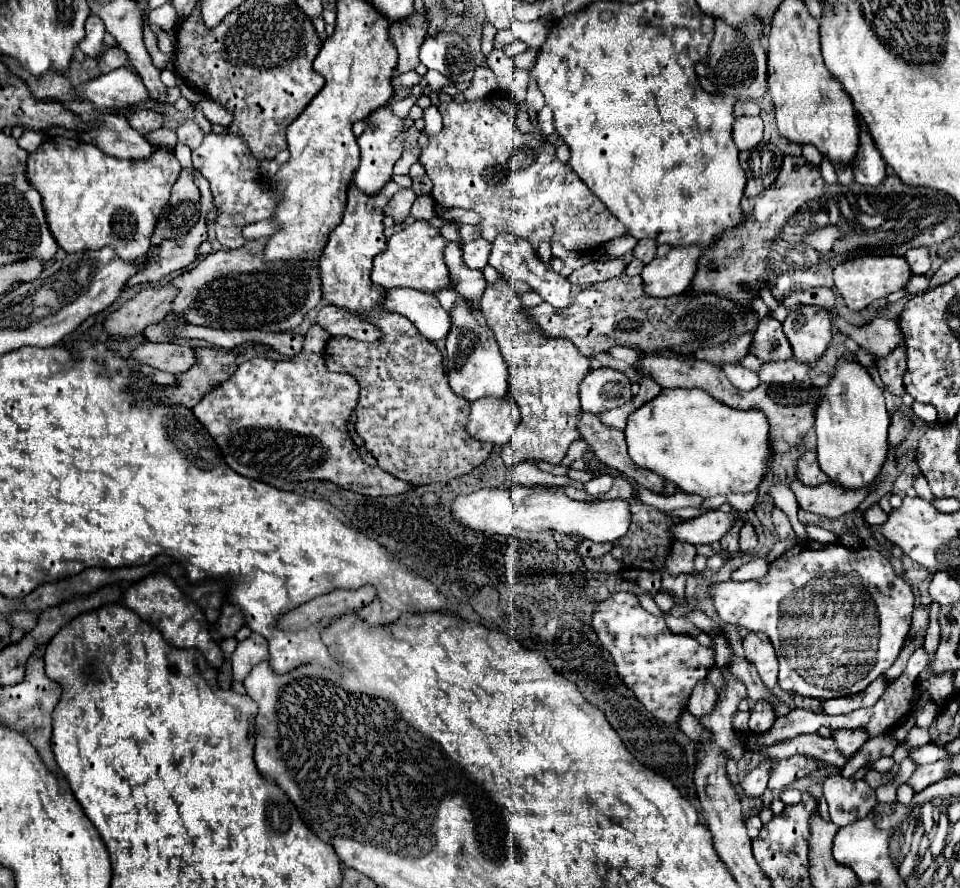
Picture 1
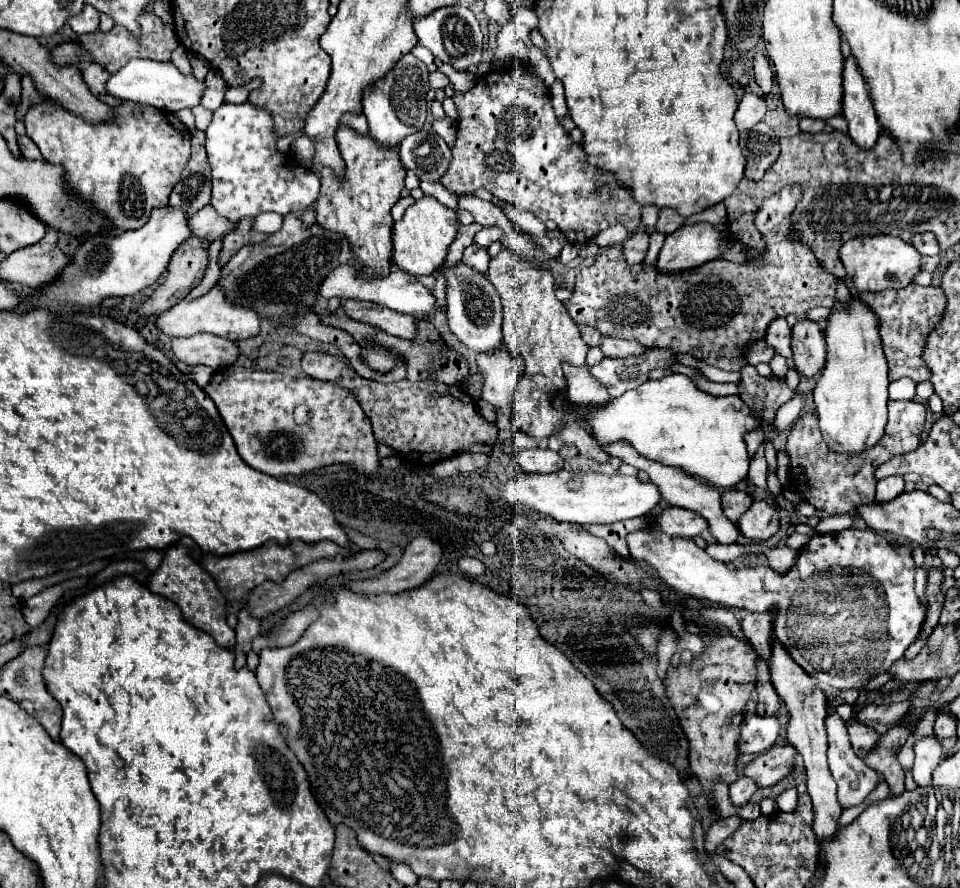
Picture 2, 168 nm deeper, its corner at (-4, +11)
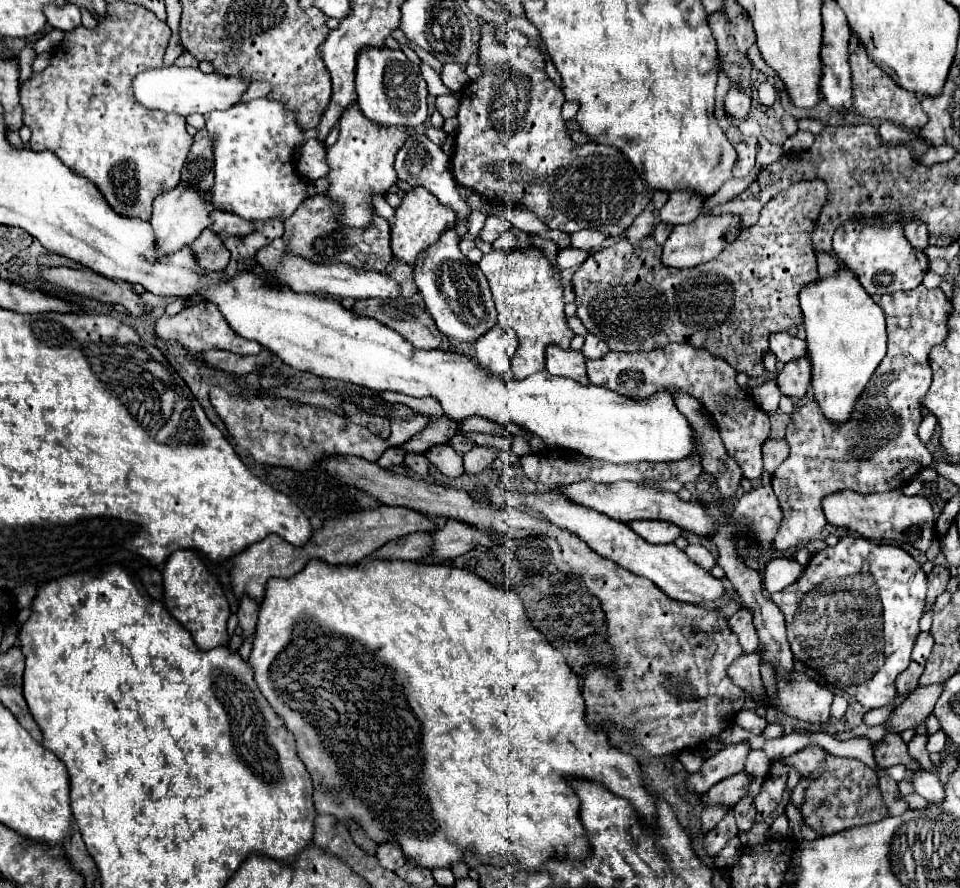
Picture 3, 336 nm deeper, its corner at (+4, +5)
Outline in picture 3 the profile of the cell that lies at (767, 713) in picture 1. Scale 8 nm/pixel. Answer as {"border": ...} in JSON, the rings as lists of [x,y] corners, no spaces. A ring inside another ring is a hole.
{"border":[[[743,653],[741,659],[737,659],[737,663],[733,663],[733,667],[729,667],[729,677],[733,679],[733,683],[737,683],[737,687],[741,687],[743,691],[747,691],[749,695],[755,697],[755,701],[761,707],[767,707],[767,693],[759,675],[759,653]]]}

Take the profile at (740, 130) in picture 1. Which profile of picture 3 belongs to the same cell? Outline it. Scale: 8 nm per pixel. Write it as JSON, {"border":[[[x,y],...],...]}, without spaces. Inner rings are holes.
{"border":[[[729,91],[725,97],[725,111],[735,119],[735,121],[743,121],[747,119],[751,109],[751,97],[739,93],[739,91]]]}

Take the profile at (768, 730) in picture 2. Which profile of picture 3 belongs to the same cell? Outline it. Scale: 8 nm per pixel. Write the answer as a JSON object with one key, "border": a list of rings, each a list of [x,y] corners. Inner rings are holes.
{"border":[[[747,741],[721,745],[721,749],[703,763],[701,771],[689,777],[689,789],[697,793],[707,793],[721,779],[743,771],[749,751],[751,745]]]}

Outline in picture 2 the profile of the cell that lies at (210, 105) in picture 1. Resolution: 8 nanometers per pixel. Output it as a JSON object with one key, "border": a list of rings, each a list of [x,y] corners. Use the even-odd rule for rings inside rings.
{"border":[[[249,83],[249,85],[241,85],[241,87],[231,87],[225,93],[225,101],[227,103],[245,103],[249,93],[257,87],[257,83]]]}

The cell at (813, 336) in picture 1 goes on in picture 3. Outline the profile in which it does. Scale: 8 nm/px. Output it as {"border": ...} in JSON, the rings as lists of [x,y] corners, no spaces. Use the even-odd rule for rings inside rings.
{"border":[[[807,357],[801,359],[793,359],[789,363],[785,363],[783,371],[777,375],[779,381],[779,389],[783,395],[787,397],[797,397],[801,399],[811,383],[811,363]]]}

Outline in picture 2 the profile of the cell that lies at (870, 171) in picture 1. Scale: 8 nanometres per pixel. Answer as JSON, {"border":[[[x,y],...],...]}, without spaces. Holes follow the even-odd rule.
{"border":[[[853,55],[843,65],[843,117],[849,123],[851,139],[861,147],[873,147],[879,137],[879,121],[869,97],[869,89]]]}

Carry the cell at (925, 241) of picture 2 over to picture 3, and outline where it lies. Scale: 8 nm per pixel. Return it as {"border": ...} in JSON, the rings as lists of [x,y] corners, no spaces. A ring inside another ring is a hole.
{"border":[[[907,223],[905,225],[905,237],[917,249],[923,249],[925,251],[929,247],[929,235],[927,235],[925,223]]]}

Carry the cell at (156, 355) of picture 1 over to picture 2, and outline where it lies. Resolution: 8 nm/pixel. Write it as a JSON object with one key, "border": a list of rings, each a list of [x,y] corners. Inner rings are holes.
{"border":[[[209,333],[173,339],[173,353],[187,365],[209,365],[213,369],[233,365],[239,357],[239,349],[233,341]]]}

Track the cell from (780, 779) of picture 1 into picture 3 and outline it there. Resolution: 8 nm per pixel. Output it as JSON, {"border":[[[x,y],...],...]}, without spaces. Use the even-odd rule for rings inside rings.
{"border":[[[747,771],[735,773],[729,779],[723,779],[721,783],[713,785],[705,795],[705,803],[707,805],[713,805],[713,803],[735,805],[743,795],[747,795],[751,783],[753,783],[753,775],[749,775]]]}

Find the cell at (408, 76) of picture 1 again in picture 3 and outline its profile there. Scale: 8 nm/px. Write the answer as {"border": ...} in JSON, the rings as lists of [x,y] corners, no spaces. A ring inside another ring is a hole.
{"border":[[[367,47],[359,55],[355,77],[357,103],[361,113],[381,127],[403,127],[413,131],[427,121],[427,83],[419,65],[411,63],[403,51],[371,49]]]}

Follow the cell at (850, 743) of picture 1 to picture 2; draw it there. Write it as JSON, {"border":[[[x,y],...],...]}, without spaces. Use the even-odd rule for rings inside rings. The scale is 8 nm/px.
{"border":[[[899,701],[899,703],[883,703],[883,705],[867,705],[857,713],[857,721],[865,723],[867,727],[873,727],[877,733],[887,733],[891,727],[899,725],[905,715],[909,713],[911,703]]]}

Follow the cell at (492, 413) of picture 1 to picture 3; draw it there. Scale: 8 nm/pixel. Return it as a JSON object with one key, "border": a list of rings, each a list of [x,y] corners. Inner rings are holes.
{"border":[[[497,325],[489,335],[481,335],[475,343],[475,361],[495,377],[507,377],[511,371],[509,355],[517,351],[517,337],[513,331],[501,331]]]}

